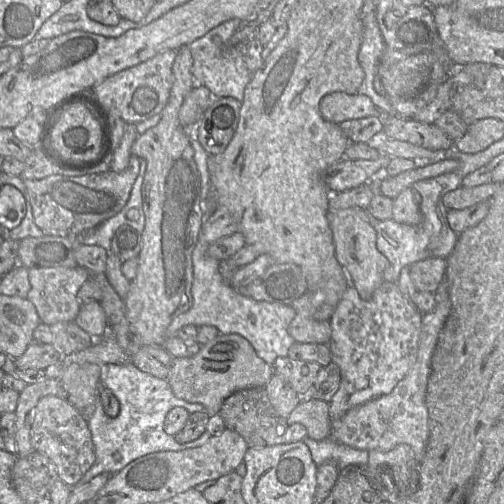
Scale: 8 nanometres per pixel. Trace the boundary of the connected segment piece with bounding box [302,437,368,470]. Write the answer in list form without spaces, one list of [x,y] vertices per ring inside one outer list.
[[[305,437],[302,442],[309,448],[316,466],[331,462],[342,470],[349,465],[367,466],[368,464],[368,451],[340,444],[331,437],[321,441]]]

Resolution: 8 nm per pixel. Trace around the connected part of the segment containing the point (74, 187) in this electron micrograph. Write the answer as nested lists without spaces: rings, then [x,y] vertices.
[[[131,156],[128,167],[122,172],[107,171],[83,176],[53,174],[40,180],[24,180],[24,185],[32,208],[35,225],[47,236],[81,237],[92,228],[117,215],[129,200],[132,187],[139,175],[140,161]]]

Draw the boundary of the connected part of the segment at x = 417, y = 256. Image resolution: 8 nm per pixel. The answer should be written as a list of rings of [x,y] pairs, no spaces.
[[[459,162],[459,168],[454,172],[445,173],[435,178],[420,180],[413,184],[411,188],[415,189],[421,196],[419,207],[423,215],[423,220],[419,225],[408,225],[399,223],[396,222],[393,218],[388,220],[379,220],[375,217],[370,217],[370,223],[377,233],[377,249],[383,255],[385,255],[390,263],[383,273],[383,278],[385,281],[398,282],[401,270],[404,267],[410,267],[415,262],[432,257],[441,257],[447,260],[447,257],[452,253],[457,242],[458,234],[449,226],[446,217],[447,209],[443,204],[442,198],[447,192],[461,187],[463,177],[459,174],[460,172],[461,165]]]

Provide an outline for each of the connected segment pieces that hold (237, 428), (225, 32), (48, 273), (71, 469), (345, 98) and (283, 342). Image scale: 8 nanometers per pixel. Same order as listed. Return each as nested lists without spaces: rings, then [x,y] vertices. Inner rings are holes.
[[[265,387],[244,389],[231,394],[224,400],[219,415],[224,421],[225,428],[239,434],[248,448],[285,443],[285,434],[289,425],[287,420],[279,416],[273,408]]]
[[[237,18],[225,21],[188,45],[193,57],[195,86],[207,87],[215,98],[233,97],[242,102],[246,86],[251,80],[252,74],[246,66],[243,53],[230,45],[230,39],[240,23],[241,20]]]
[[[79,266],[28,269],[30,290],[27,299],[35,306],[40,321],[44,324],[52,326],[57,322],[75,321],[81,307],[77,298],[78,291],[90,277],[91,273]]]
[[[44,396],[38,401],[33,413],[31,444],[34,451],[48,457],[55,464],[58,477],[72,488],[77,486],[95,461],[88,422],[66,399],[57,396]]]
[[[333,92],[327,94],[321,99],[319,109],[326,121],[336,124],[379,114],[372,100],[363,93],[350,95],[344,92]]]
[[[200,232],[192,253],[192,306],[170,323],[166,337],[176,335],[178,330],[187,325],[215,326],[220,334],[240,334],[253,346],[257,356],[272,366],[278,357],[288,356],[290,347],[295,343],[288,333],[288,327],[295,316],[293,307],[288,304],[257,301],[242,295],[223,279],[219,261],[208,255],[209,245]]]

